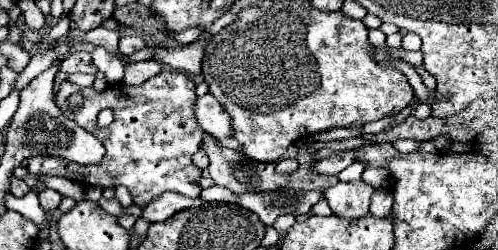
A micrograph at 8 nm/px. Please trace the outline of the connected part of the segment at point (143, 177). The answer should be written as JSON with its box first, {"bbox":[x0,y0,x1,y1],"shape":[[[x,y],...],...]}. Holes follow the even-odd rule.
{"bbox":[56,70,204,206],"shape":[[[164,70],[140,86],[126,86],[122,82],[110,84],[104,92],[94,92],[94,88],[80,88],[72,82],[64,82],[56,94],[56,106],[66,117],[72,119],[88,132],[92,132],[106,148],[106,156],[96,166],[80,166],[74,162],[62,162],[62,176],[76,180],[84,186],[114,188],[118,184],[126,186],[132,194],[134,204],[146,206],[156,196],[166,190],[198,198],[202,188],[198,186],[202,170],[192,164],[192,156],[198,152],[204,130],[194,116],[196,104],[196,84],[182,72]],[[74,92],[84,94],[84,106],[75,112],[66,104],[68,96]],[[100,110],[114,110],[114,122],[106,128],[96,124]]]}

